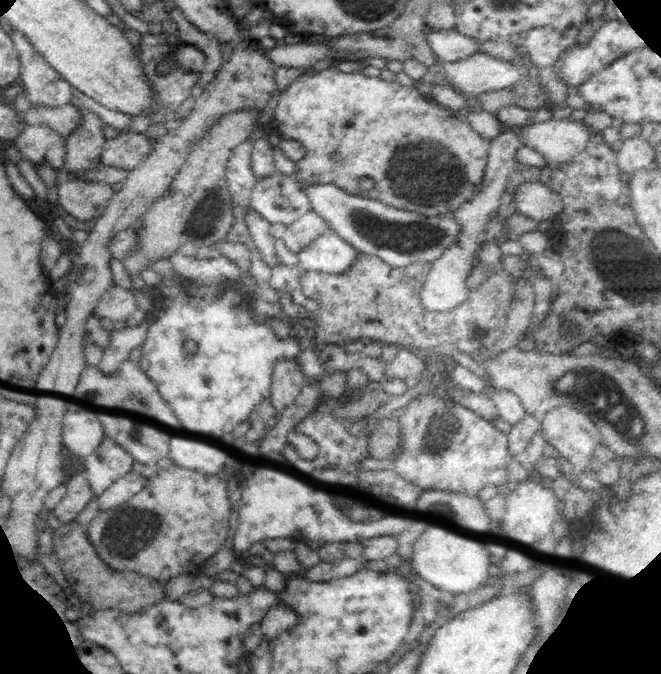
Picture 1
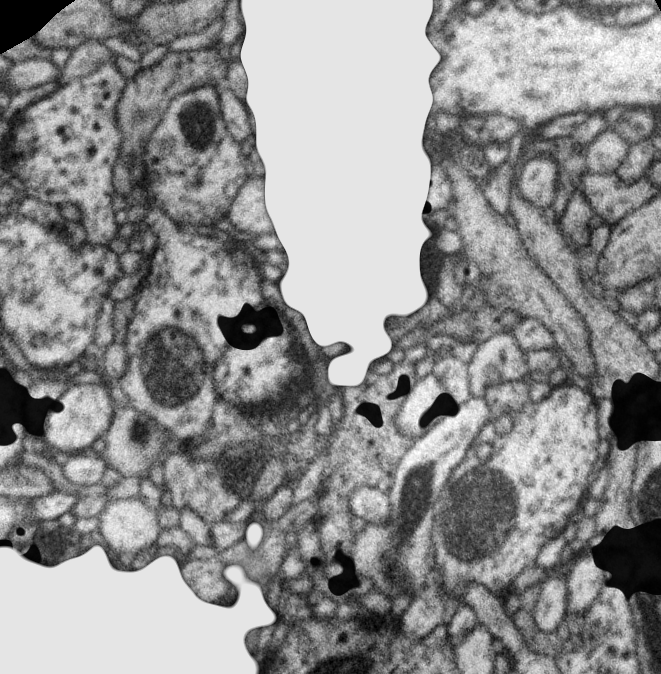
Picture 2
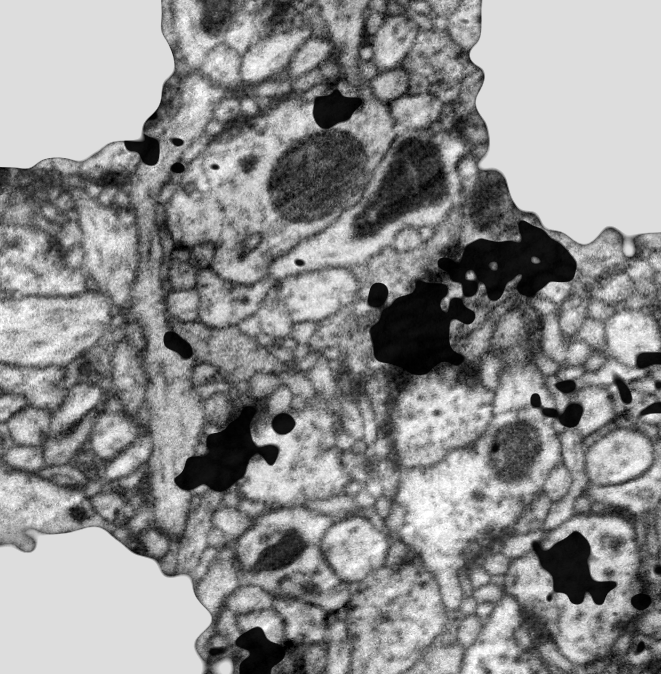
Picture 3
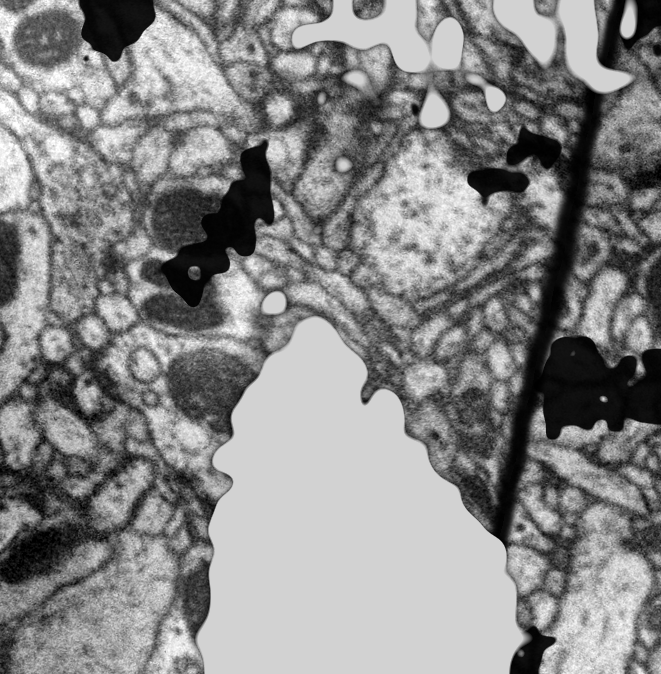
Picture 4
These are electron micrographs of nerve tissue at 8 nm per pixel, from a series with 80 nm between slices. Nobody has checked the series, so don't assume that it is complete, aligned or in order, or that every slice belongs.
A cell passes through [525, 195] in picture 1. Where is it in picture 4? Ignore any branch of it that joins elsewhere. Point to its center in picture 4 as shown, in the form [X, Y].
[117, 311]

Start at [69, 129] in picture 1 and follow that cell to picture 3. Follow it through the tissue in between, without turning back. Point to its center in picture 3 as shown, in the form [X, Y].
[0, 411]

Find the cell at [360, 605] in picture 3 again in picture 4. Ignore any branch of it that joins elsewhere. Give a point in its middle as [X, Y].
[604, 188]

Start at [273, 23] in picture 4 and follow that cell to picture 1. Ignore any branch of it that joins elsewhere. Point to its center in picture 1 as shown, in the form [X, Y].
[530, 511]

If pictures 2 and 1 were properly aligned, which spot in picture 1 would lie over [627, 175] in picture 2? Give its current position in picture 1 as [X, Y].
[60, 119]

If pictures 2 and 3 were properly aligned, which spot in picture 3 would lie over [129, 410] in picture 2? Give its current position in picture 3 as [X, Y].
[572, 435]

